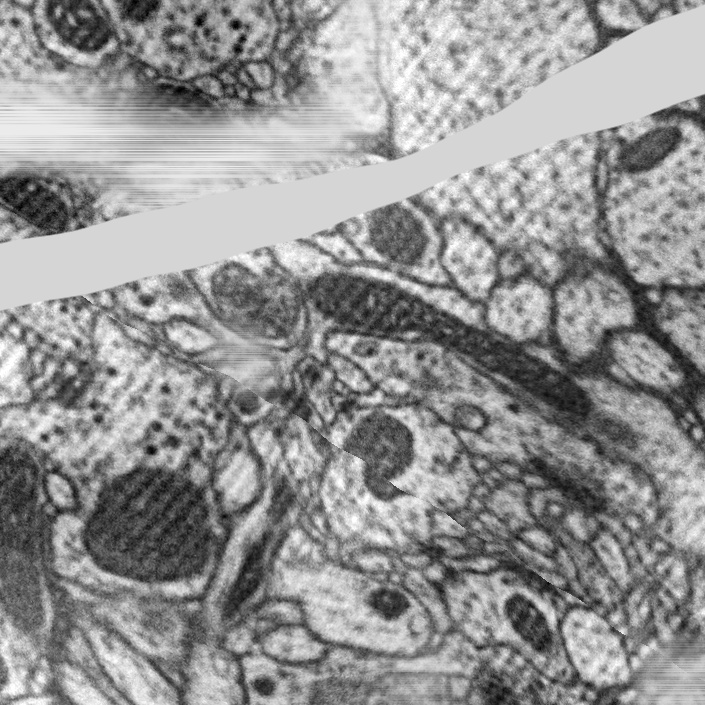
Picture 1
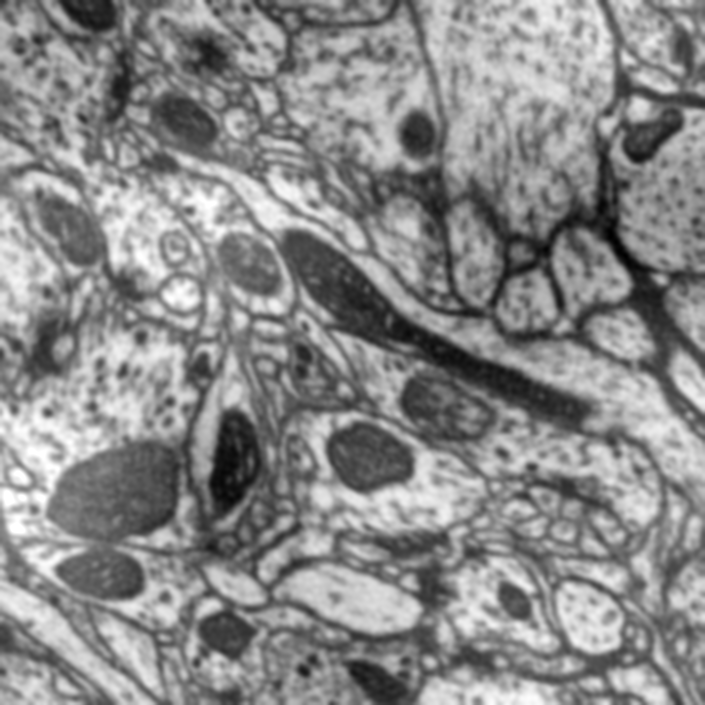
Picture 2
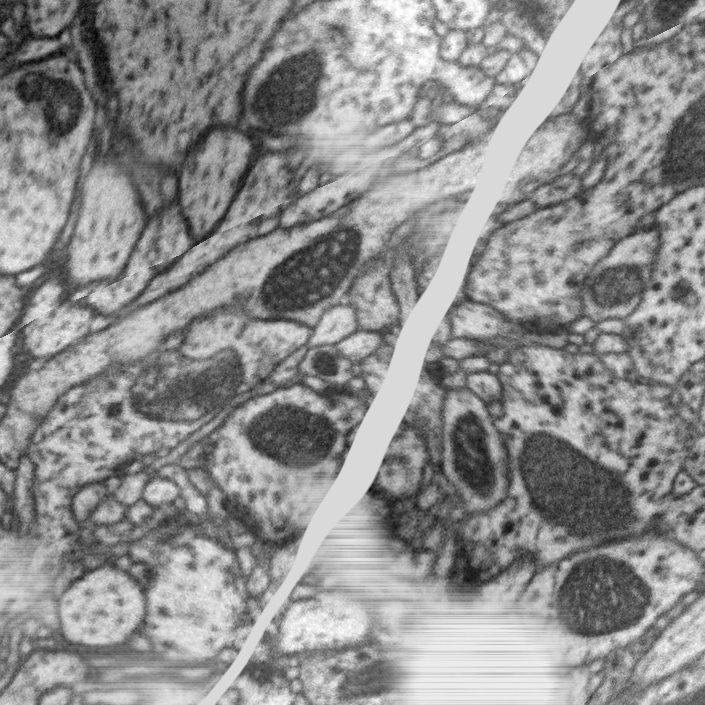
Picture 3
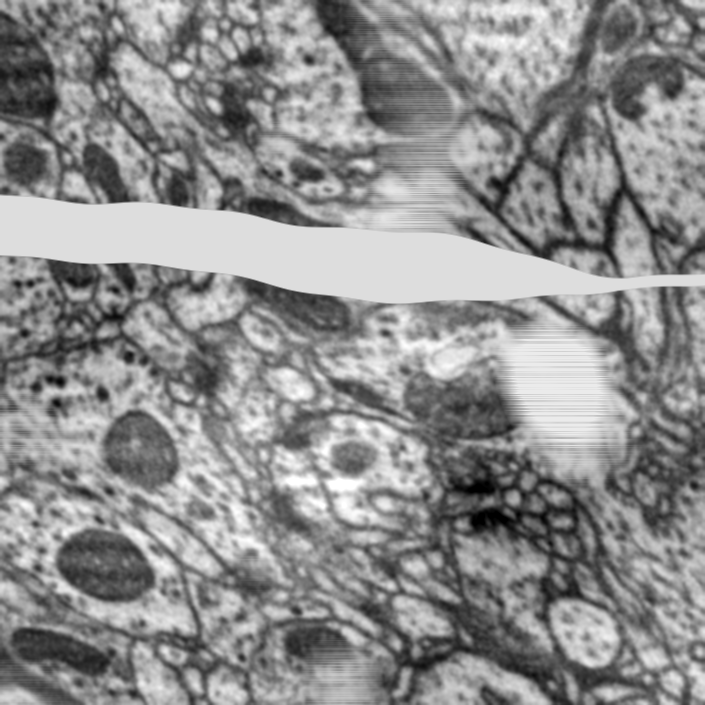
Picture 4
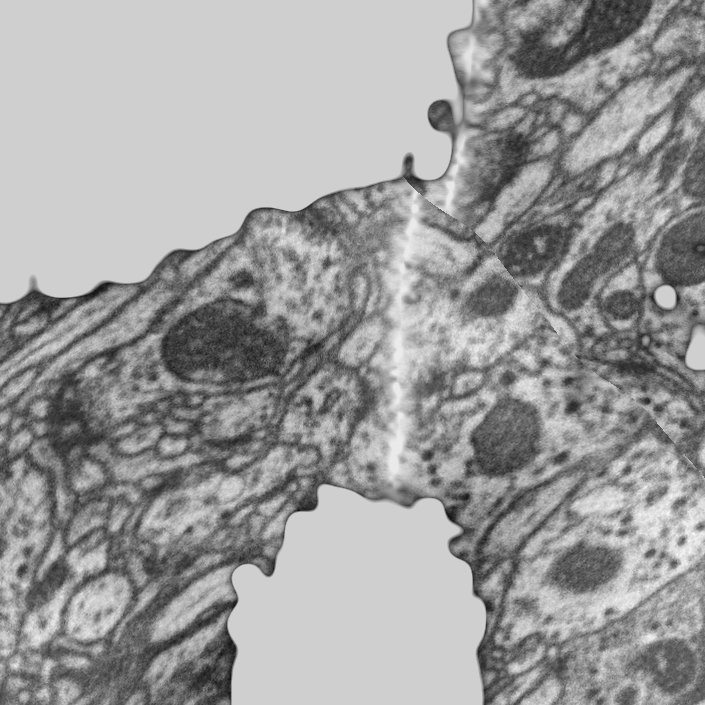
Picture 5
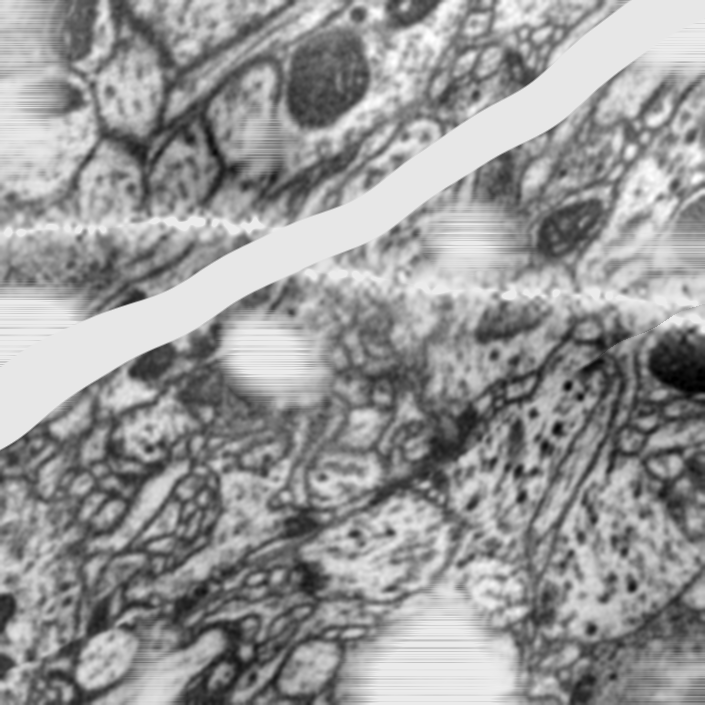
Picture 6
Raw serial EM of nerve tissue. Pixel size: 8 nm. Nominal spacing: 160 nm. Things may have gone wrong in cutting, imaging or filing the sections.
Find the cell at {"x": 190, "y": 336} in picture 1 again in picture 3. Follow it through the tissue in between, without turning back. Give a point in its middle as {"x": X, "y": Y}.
{"x": 475, "y": 320}

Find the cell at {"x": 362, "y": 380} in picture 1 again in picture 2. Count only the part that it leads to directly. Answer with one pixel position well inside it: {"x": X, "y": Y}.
{"x": 319, "y": 336}

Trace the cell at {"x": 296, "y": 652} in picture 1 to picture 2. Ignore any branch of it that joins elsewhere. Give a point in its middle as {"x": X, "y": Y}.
{"x": 227, "y": 580}

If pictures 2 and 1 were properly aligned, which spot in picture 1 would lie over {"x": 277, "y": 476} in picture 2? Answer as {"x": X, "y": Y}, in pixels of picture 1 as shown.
{"x": 314, "y": 509}

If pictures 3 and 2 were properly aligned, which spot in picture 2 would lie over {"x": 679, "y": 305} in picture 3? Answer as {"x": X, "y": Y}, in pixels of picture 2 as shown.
{"x": 22, "y": 262}

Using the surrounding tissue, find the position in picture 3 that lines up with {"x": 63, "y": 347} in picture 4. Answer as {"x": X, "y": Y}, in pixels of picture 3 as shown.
{"x": 615, "y": 371}

